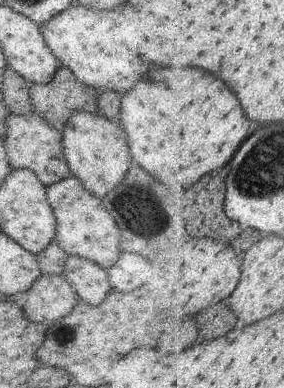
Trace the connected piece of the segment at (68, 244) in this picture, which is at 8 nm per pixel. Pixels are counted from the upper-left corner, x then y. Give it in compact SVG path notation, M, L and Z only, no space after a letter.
M72 175L47 187L46 195L57 221L55 242L69 256L91 259L105 270L112 267L120 257L120 228L108 213L103 200L90 193L80 179Z

